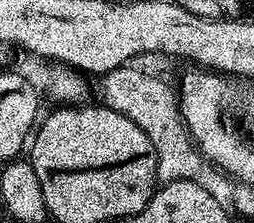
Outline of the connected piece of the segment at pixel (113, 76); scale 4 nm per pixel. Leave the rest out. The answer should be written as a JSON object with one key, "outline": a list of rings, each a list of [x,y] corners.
{"outline":[[[127,64],[101,75],[101,105],[128,116],[128,120],[132,120],[132,124],[136,124],[136,128],[140,128],[140,132],[144,132],[148,140],[152,140],[152,148],[158,161],[156,172],[159,183],[192,180],[192,184],[200,184],[204,192],[209,192],[216,199],[216,204],[233,207],[235,183],[229,174],[223,174],[217,166],[213,166],[194,143],[182,118],[180,98],[175,87],[173,90],[164,79],[157,78],[154,74],[145,74],[136,67],[137,65]]]}

